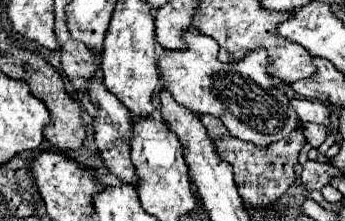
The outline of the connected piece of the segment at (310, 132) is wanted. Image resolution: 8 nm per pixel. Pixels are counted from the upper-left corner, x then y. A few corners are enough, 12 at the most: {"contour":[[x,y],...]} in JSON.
{"contour":[[315,122],[301,126],[307,142],[319,148],[327,130]]}

